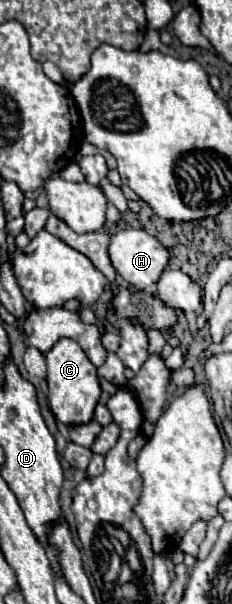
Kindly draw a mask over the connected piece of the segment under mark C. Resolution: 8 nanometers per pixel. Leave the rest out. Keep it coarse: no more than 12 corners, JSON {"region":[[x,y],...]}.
{"region":[[71,338],[45,354],[49,406],[63,424],[93,418],[97,368]]}

